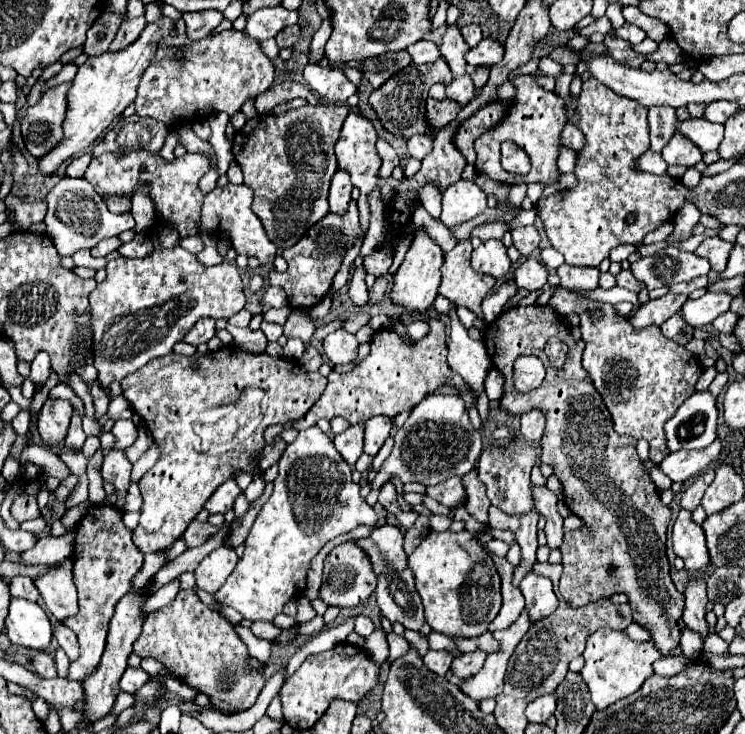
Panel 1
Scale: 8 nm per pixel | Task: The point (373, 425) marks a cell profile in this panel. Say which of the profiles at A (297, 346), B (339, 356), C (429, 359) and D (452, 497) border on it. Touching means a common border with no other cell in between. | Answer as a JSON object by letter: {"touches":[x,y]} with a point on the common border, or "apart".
{"A":"apart","B":"apart","C":{"touches":[378,415]},"D":"apart"}

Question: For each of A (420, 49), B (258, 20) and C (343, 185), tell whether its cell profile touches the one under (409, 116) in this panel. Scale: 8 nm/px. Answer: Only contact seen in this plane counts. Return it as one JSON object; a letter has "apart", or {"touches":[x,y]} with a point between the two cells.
{"A":{"touches":[425,62]},"B":"apart","C":"apart"}

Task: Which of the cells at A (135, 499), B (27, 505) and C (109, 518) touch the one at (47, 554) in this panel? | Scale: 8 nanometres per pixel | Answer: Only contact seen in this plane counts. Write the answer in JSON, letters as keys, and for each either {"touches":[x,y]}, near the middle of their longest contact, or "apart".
{"A":"apart","B":"apart","C":{"touches":[74,543]}}

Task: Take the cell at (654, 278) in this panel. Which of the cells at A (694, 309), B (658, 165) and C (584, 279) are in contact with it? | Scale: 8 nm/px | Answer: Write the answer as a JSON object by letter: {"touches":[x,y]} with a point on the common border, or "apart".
{"A":"apart","B":"apart","C":"apart"}

